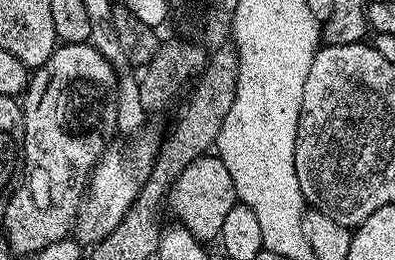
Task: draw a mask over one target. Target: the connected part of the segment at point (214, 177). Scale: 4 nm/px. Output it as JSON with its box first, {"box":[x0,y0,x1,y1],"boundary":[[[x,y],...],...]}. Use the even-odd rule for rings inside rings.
{"box":[166,153,237,241],"boundary":[[[207,153],[182,169],[182,173],[176,179],[176,182],[168,188],[166,207],[168,211],[170,209],[176,214],[175,222],[179,226],[185,227],[194,238],[209,241],[208,239],[215,240],[219,236],[222,221],[226,221],[226,213],[230,213],[230,209],[234,209],[237,202],[234,181],[230,181],[230,169],[226,169],[226,165],[220,160],[219,155]]]}

